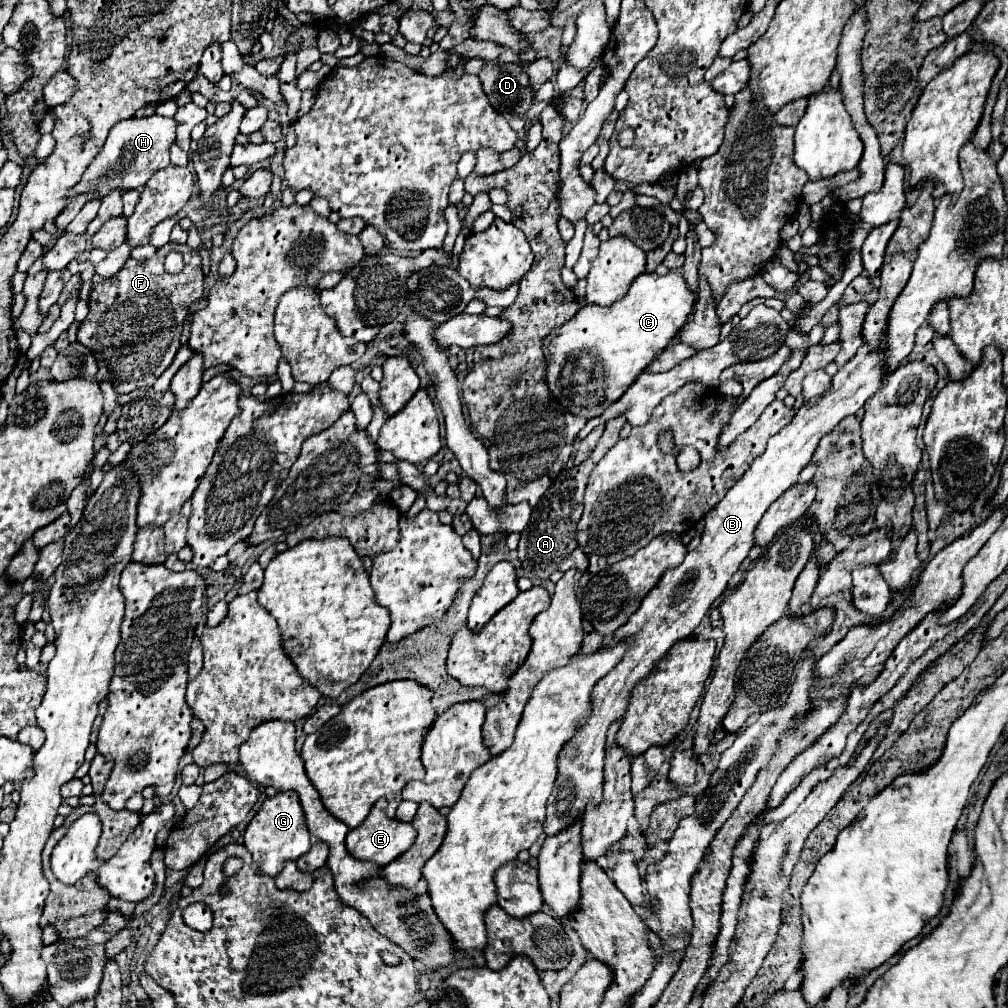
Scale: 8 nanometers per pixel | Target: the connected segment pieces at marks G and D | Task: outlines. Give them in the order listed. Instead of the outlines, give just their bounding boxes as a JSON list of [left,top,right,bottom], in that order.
[[244,790,310,876],[478,60,534,118]]

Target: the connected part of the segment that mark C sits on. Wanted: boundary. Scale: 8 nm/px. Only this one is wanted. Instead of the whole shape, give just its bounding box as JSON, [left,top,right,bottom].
[544,272,698,418]

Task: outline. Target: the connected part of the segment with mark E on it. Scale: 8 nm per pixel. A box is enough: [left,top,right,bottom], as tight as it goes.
[346,800,416,866]

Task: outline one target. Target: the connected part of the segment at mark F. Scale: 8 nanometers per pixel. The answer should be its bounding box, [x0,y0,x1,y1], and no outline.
[78,244,204,394]

